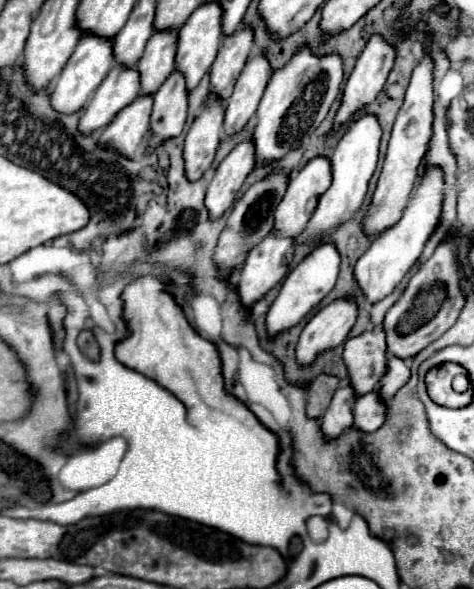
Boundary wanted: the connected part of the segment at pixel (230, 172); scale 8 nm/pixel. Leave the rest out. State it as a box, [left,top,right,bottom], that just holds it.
[205,141,255,219]

